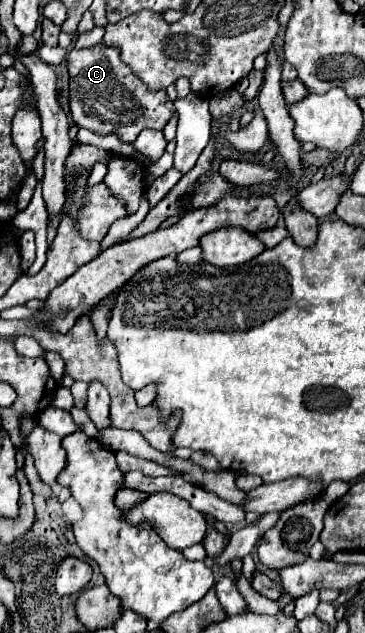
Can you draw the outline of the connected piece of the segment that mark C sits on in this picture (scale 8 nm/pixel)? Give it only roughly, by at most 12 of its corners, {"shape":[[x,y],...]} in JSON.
{"shape":[[105,43],[67,55],[73,123],[133,143],[175,109]]}

